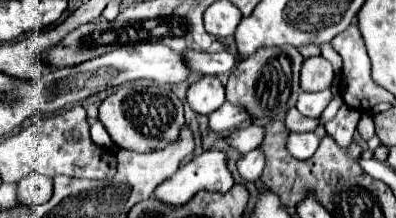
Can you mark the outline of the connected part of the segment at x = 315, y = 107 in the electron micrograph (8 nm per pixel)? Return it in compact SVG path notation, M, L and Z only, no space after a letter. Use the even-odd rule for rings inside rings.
M330 89L318 91L318 93L300 93L298 103L296 103L296 109L298 109L302 115L318 117L318 115L326 109L326 105L330 103L330 99L332 99Z

